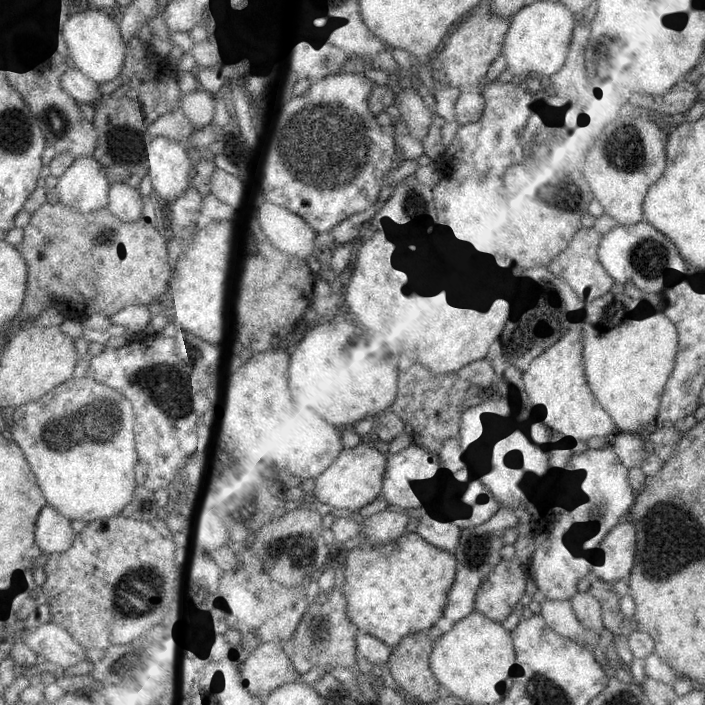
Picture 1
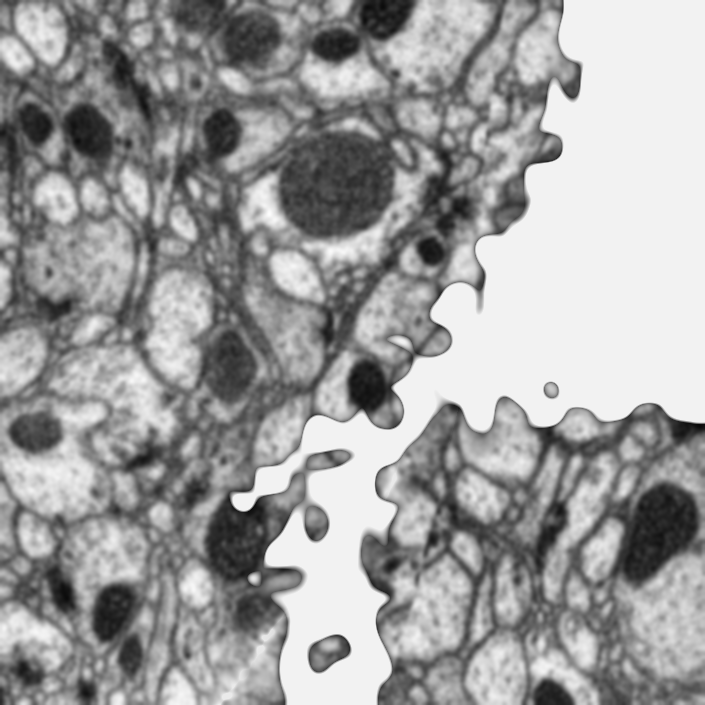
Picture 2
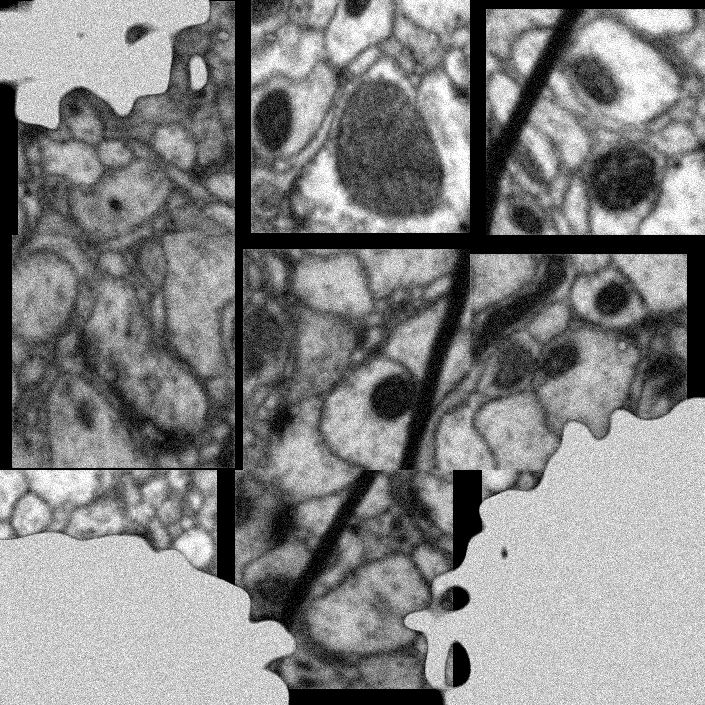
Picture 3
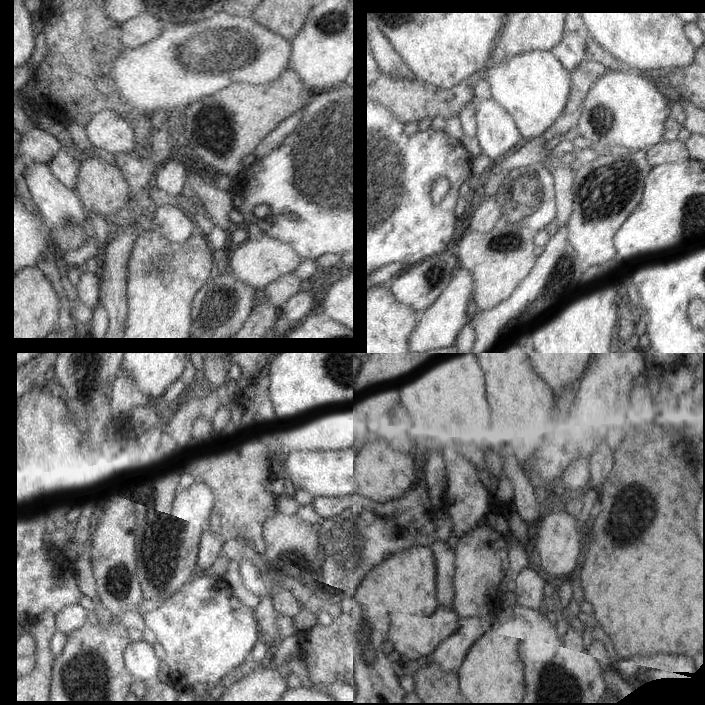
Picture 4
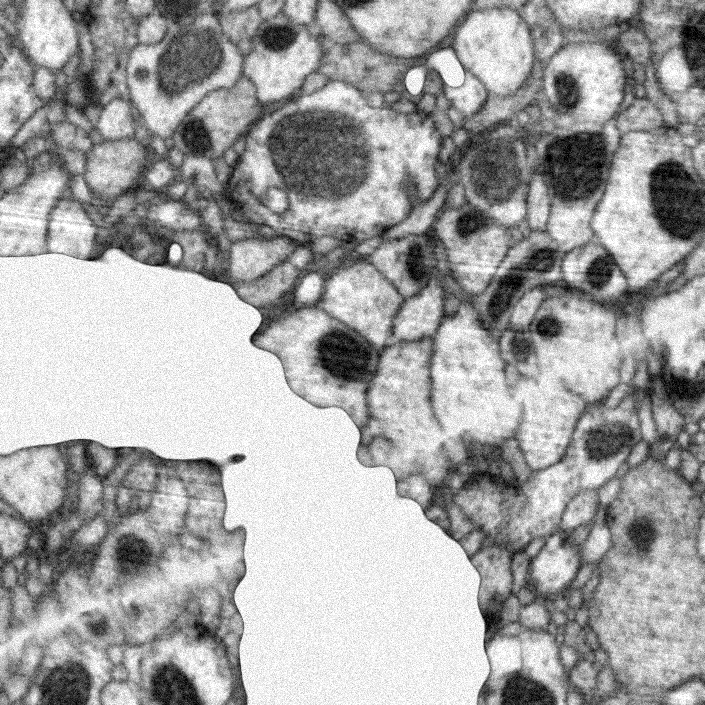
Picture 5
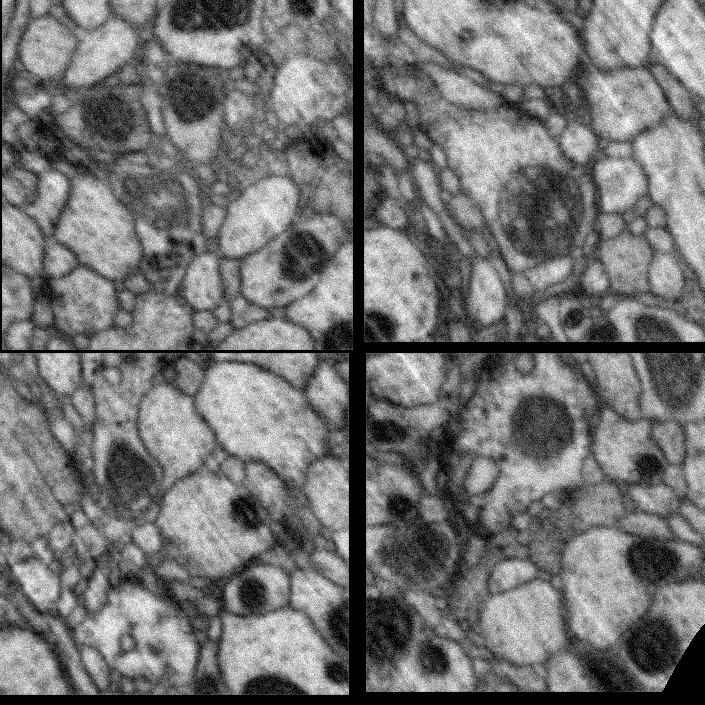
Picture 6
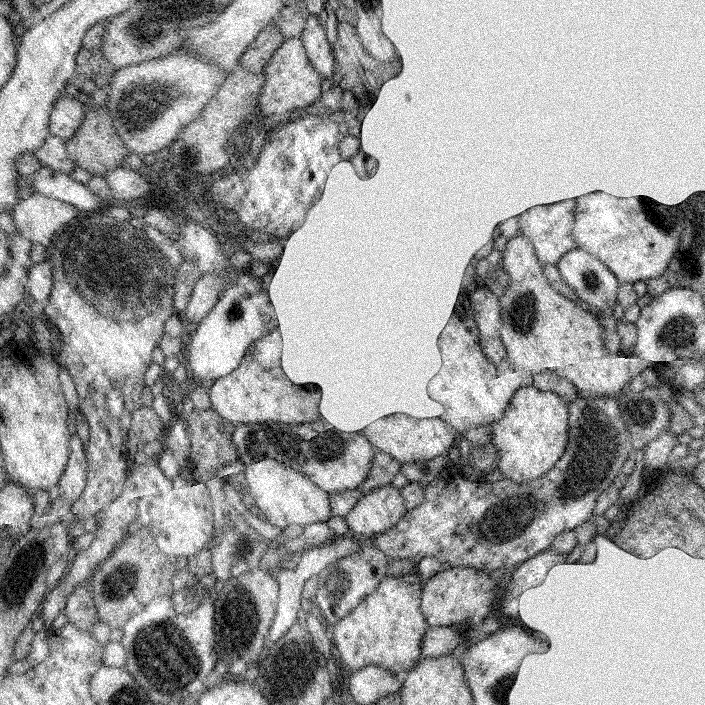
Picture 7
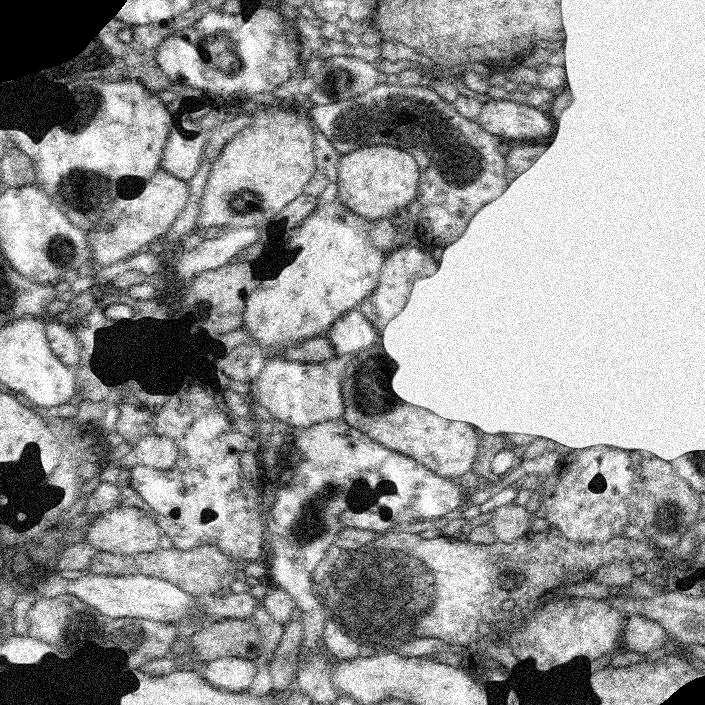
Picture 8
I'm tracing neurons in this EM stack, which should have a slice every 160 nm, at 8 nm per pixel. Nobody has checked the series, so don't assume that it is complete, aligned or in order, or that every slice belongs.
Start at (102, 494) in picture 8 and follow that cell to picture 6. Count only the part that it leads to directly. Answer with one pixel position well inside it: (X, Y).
(659, 499)

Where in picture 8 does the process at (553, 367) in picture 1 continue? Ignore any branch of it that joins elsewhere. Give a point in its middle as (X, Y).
(375, 181)

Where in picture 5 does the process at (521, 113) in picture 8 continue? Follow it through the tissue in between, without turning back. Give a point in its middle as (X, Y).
(555, 566)

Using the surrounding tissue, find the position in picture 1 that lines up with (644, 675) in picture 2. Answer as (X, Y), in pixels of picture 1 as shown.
(663, 675)

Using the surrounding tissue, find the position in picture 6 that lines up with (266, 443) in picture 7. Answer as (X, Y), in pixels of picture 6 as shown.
(311, 252)

